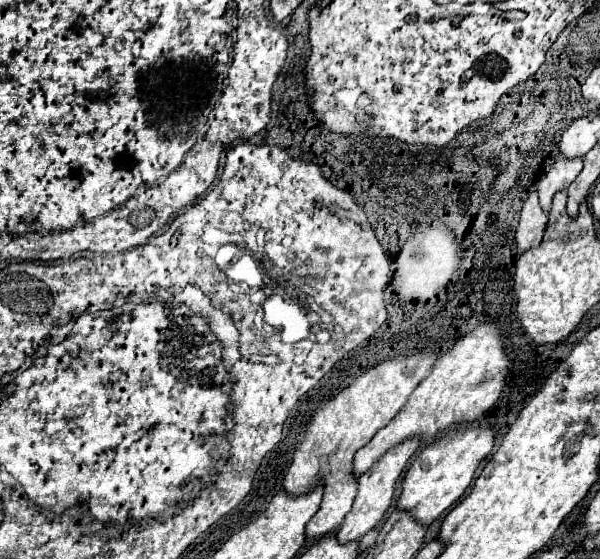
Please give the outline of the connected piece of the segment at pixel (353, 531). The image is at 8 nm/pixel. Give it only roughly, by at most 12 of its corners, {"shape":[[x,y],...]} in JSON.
{"shape":[[402,442],[358,480],[338,542],[360,540],[392,504],[394,484],[420,448]]}

